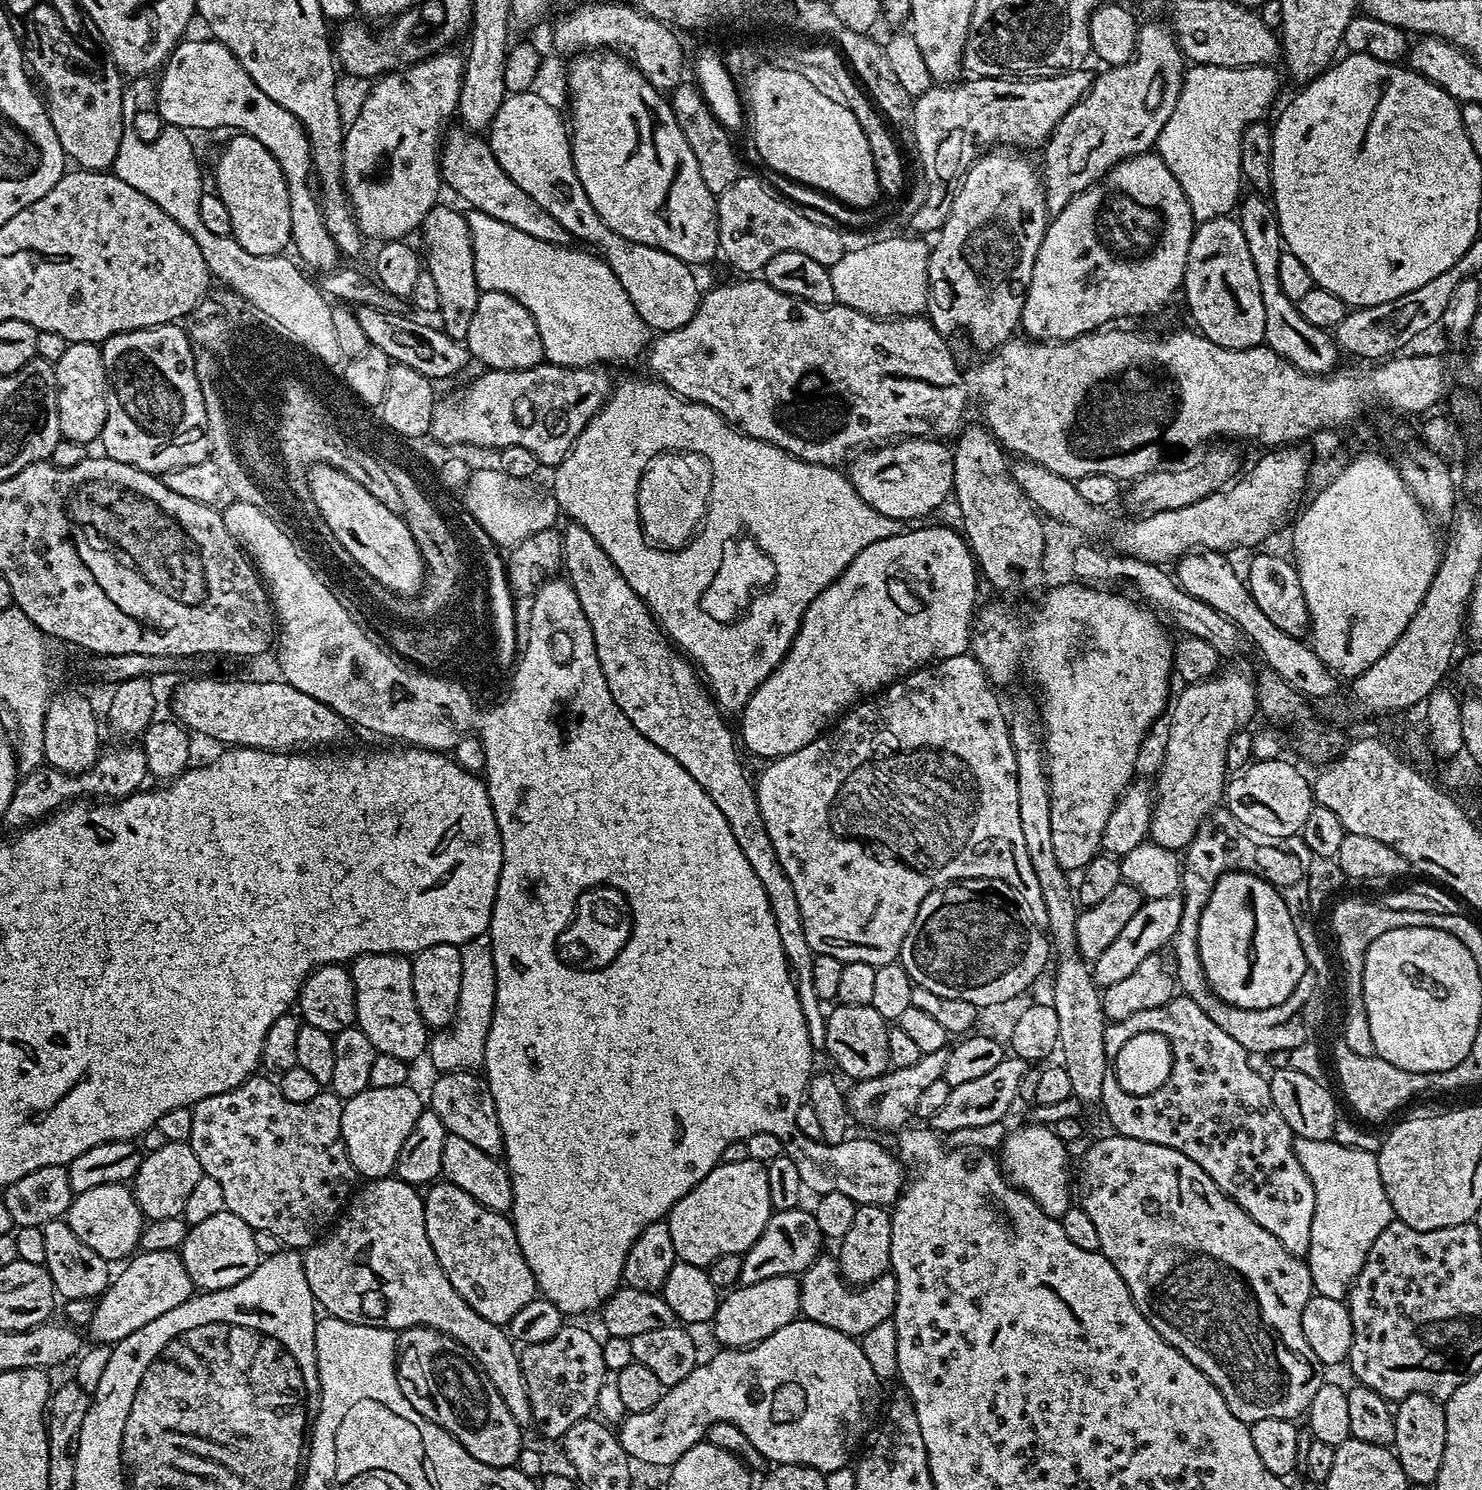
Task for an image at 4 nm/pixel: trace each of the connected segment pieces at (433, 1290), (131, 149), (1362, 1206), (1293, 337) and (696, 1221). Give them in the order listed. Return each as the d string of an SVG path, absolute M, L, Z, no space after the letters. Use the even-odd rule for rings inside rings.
M395 1178L370 1180L363 1186L365 1188L361 1192L359 1189L351 1197L346 1211L339 1217L335 1227L327 1233L328 1240L321 1239L303 1249L302 1259L306 1270L306 1282L310 1282L310 1290L314 1294L317 1305L327 1315L338 1318L342 1322L393 1330L433 1328L454 1338L463 1348L468 1349L469 1356L490 1378L494 1390L502 1394L502 1402L506 1402L506 1410L514 1414L514 1422L522 1426L531 1425L530 1398L526 1390L526 1380L522 1374L517 1345L501 1325L486 1322L486 1318L482 1318L482 1314L478 1314L478 1310L471 1308L466 1298L462 1298L462 1294L458 1294L458 1290L450 1286L450 1278L446 1278L434 1254L434 1246L430 1246L430 1238L426 1238L423 1195L413 1185Z
M166 126L162 130L162 134L158 134L158 138L154 138L154 142L142 142L142 138L138 138L138 134L126 130L122 134L122 142L118 142L118 154L114 158L111 171L118 178L122 178L122 182L126 182L126 186L134 186L134 190L138 190L138 194L146 194L146 198L150 198L150 202L154 202L154 206L158 206L158 210L166 210L166 214L170 214L170 218L174 218L174 222L178 222L178 226L182 226L182 230L186 230L186 234L190 234L190 238L194 238L194 242L198 242L198 250L202 250L202 258L206 258L209 273L215 279L217 276L221 280L219 282L221 285L236 291L242 298L254 303L267 315L273 317L283 328L287 339L292 339L294 343L320 359L322 363L327 366L335 366L336 363L339 365L342 357L338 350L338 341L334 330L333 305L330 303L329 297L321 292L319 283L315 279L311 280L307 276L309 273L291 255L288 257L288 254L279 256L250 254L247 250L242 250L242 246L238 246L238 242L233 236L213 234L203 224L202 218L198 218L198 202L202 202L206 185L204 185L203 178L200 177L200 164L196 161L196 152L192 149L192 140L188 136L191 135L183 128Z
M1334 1138L1297 1139L1292 1149L1298 1162L1302 1162L1302 1170L1306 1170L1306 1178L1310 1178L1314 1186L1314 1218L1310 1222L1310 1250L1306 1257L1312 1275L1312 1287L1317 1296L1344 1300L1366 1262L1370 1246L1374 1246L1378 1234L1382 1234L1382 1230L1386 1230L1386 1226L1390 1226L1394 1219L1390 1198L1386 1198L1386 1186L1382 1186L1382 1174L1378 1174L1376 1153L1342 1146Z
M1255 190L1249 193L1249 196L1247 193L1239 201L1238 219L1242 234L1246 234L1250 258L1254 258L1254 270L1258 273L1258 286L1262 290L1262 306L1266 306L1264 344L1273 348L1282 358L1286 358L1286 362L1290 362L1298 370L1309 372L1311 376L1331 373L1337 367L1338 349L1335 339L1325 329L1306 322L1306 318L1298 314L1296 301L1282 294L1282 286L1278 286L1278 258L1280 253L1285 251L1285 247L1284 241L1280 238L1276 210L1267 195Z
M756 1160L746 1162L719 1163L686 1198L682 1198L668 1212L666 1217L670 1226L670 1239L674 1242L677 1261L693 1264L699 1268L707 1268L718 1258L726 1254L743 1254L758 1242L762 1230L766 1230L766 1222L773 1214L770 1202L770 1182L766 1178L766 1167Z

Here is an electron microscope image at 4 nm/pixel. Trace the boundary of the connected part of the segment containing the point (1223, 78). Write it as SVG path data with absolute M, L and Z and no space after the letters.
M1198 64L1189 67L1184 74L1184 85L1178 94L1178 102L1174 106L1174 114L1170 114L1170 122L1162 126L1162 134L1158 134L1155 151L1166 162L1170 174L1178 178L1178 186L1182 186L1182 194L1186 194L1186 202L1190 204L1192 219L1196 222L1213 220L1219 216L1227 216L1237 207L1241 199L1240 184L1240 139L1246 126L1263 121L1280 88L1280 80L1276 77L1275 67L1259 64L1253 68L1227 68L1226 66L1206 66Z

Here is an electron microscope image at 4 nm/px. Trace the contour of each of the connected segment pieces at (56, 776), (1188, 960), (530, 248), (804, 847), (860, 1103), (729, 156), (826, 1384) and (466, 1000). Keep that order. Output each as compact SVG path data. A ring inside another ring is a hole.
M143 747L120 748L117 752L107 752L91 768L72 775L47 766L27 769L16 781L16 789L10 798L10 806L6 806L2 824L12 828L8 830L23 830L37 820L51 816L57 808L63 808L77 798L107 798L115 802L141 791L145 787L144 780L149 779Z
M1196 898L1183 900L1182 919L1172 943L1172 951L1174 950L1176 958L1174 978L1179 991L1196 1002L1205 1011L1206 1016L1216 1026L1221 1026L1222 1030L1238 1042L1243 1049L1247 1050L1249 1055L1263 1054L1263 1056L1269 1056L1276 1051L1291 1050L1301 1045L1304 1042L1303 1037L1292 1033L1284 1024L1252 1024L1252 1020L1248 1020L1248 1016L1276 1016L1276 1006L1267 1007L1264 1010L1246 1010L1225 1003L1213 992L1208 979L1205 977L1204 967L1197 952L1198 926L1200 925L1201 916L1196 916L1196 914L1202 912L1202 909L1198 906L1200 906L1200 900L1196 900Z
M472 210L466 217L472 235L474 278L479 291L510 294L522 302L526 310L530 310L538 326L538 334L542 334L542 350L547 363L561 364L567 368L613 366L623 360L632 360L647 349L650 329L639 317L638 310L634 310L634 302L630 302L630 294L622 290L622 282L618 282L614 270L610 270L599 255L576 246L530 238L530 234L522 234L522 230L514 230L514 226L498 222L498 218L490 218L490 214L485 212Z
M971 654L937 660L925 667L916 669L915 672L908 673L902 680L895 684L889 684L887 688L875 693L871 698L855 705L851 710L843 713L814 742L802 746L802 750L794 750L794 754L786 754L763 766L764 773L760 777L755 777L754 787L758 800L758 810L762 814L762 822L766 822L766 834L770 834L770 842L774 846L774 854L778 854L778 862L782 862L782 870L786 870L786 878L790 878L790 883L794 885L794 894L798 897L798 910L802 910L802 926L806 930L806 942L810 942L813 953L821 956L830 954L830 958L838 958L844 965L850 962L866 962L867 964L893 963L899 957L902 950L902 942L914 922L914 914L918 914L918 906L936 888L943 888L945 884L955 884L957 880L973 880L974 878L990 878L991 880L1004 880L1006 886L1010 886L1016 892L1016 899L1026 906L1026 911L1038 926L1047 925L1046 902L1042 902L1042 890L1038 886L1038 877L1034 875L1034 866L1030 866L1030 858L1026 855L1026 841L1022 838L1022 822L1018 819L1018 782L1016 781L1016 759L1014 758L1014 746L1012 745L1012 733L1010 731L1010 720L1000 709L1000 700L996 697L997 689L994 687L984 668L976 661L976 657Z
M948 1048L938 1050L934 1054L921 1054L914 1066L892 1068L882 1075L869 1080L857 1080L847 1089L848 1113L857 1125L873 1128L876 1132L892 1132L903 1129L908 1119L916 1116L918 1098L932 1083L944 1079Z
M682 82L679 87L671 89L670 103L672 112L676 115L678 126L690 142L690 150L694 150L694 158L698 158L698 170L702 170L702 182L706 182L706 190L714 194L725 192L742 175L740 156L732 145L733 133L720 124L718 118L708 108L695 83Z
M797 1318L790 1321L786 1326L782 1326L782 1330L774 1330L774 1334L770 1334L770 1338L762 1338L762 1342L751 1344L748 1348L724 1348L716 1351L720 1352L714 1353L705 1364L704 1361L697 1363L696 1368L690 1370L690 1374L686 1378L682 1378L682 1382L678 1382L673 1388L667 1389L662 1394L662 1398L658 1398L658 1406L653 1406L651 1410L642 1410L625 1415L624 1419L619 1421L618 1435L622 1450L626 1450L628 1457L635 1461L637 1465L653 1464L656 1468L665 1467L664 1469L667 1469L676 1464L678 1458L682 1458L682 1454L686 1454L686 1450L690 1450L690 1446L701 1443L713 1426L716 1424L733 1424L738 1426L738 1430L742 1430L742 1434L746 1434L746 1438L754 1446L754 1450L762 1453L765 1461L771 1462L773 1465L810 1466L819 1472L831 1474L837 1472L839 1468L849 1467L850 1461L853 1459L852 1451L856 1447L858 1447L857 1449L861 1447L862 1441L869 1435L870 1429L877 1423L878 1417L881 1415L880 1388L882 1388L882 1381L878 1378L878 1374L874 1374L866 1354L862 1354L860 1340L842 1334L838 1330L830 1330L830 1326L822 1326L813 1320Z
M485 934L466 942L460 948L462 954L462 987L458 989L458 1006L456 1017L452 1019L451 1025L443 1030L437 1031L431 1037L428 1045L427 1055L432 1056L432 1064L437 1073L462 1072L465 1070L476 1070L483 1065L486 1054L486 1034L490 1034L490 1022L494 1014L494 994L496 993L496 971L494 970L494 954L492 953L492 937Z

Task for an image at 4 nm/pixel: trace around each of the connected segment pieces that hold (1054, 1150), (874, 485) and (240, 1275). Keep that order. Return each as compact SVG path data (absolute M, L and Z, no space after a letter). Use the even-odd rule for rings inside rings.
M1035 1122L1012 1131L1006 1138L1000 1153L1001 1167L1012 1184L1021 1188L1048 1217L1060 1219L1066 1214L1066 1210L1072 1207L1070 1200L1070 1160L1068 1158L1067 1143L1058 1138L1053 1127Z
M922 436L897 439L887 446L877 447L880 449L869 456L857 455L847 465L848 481L854 490L858 490L858 498L862 498L862 502L874 506L874 510L878 510L878 514L886 514L886 518L907 522L928 516L947 496L949 499L952 492L953 449L944 444L947 443L943 439Z
M222 1211L206 1218L206 1222L191 1225L186 1234L186 1242L178 1250L186 1274L197 1289L217 1292L223 1288L242 1282L260 1265L262 1255L254 1244L254 1230L238 1214Z

